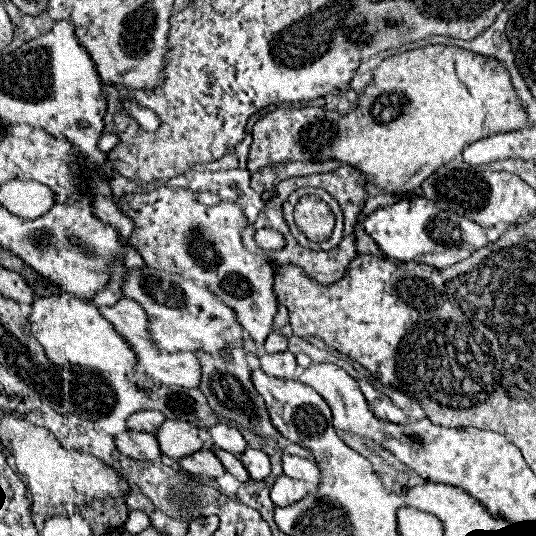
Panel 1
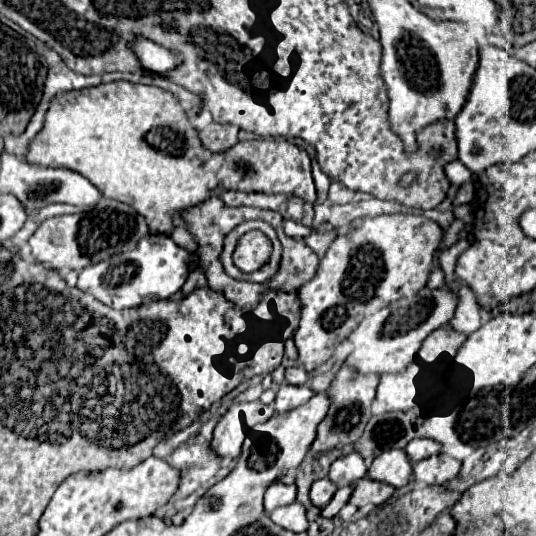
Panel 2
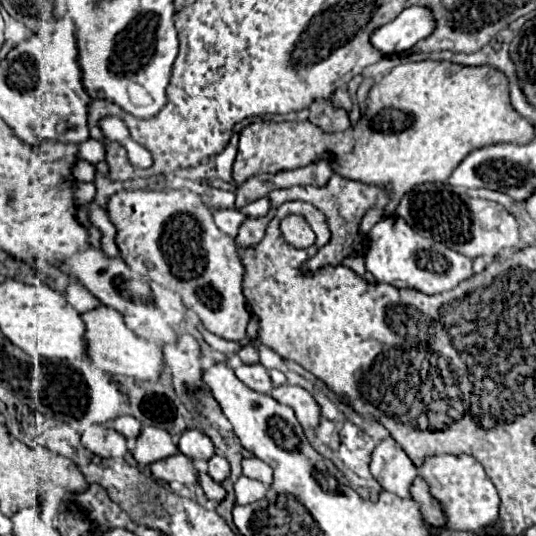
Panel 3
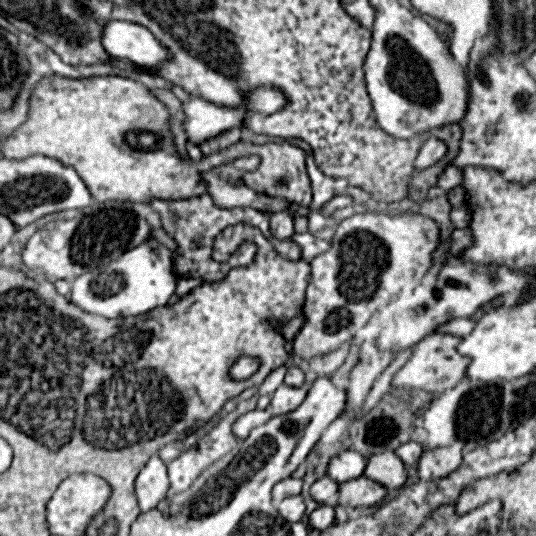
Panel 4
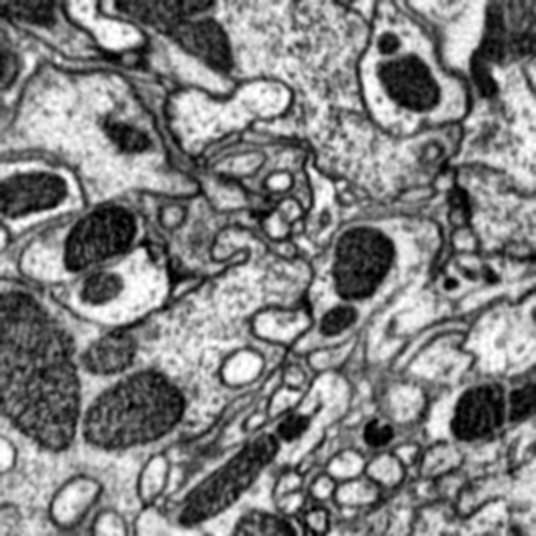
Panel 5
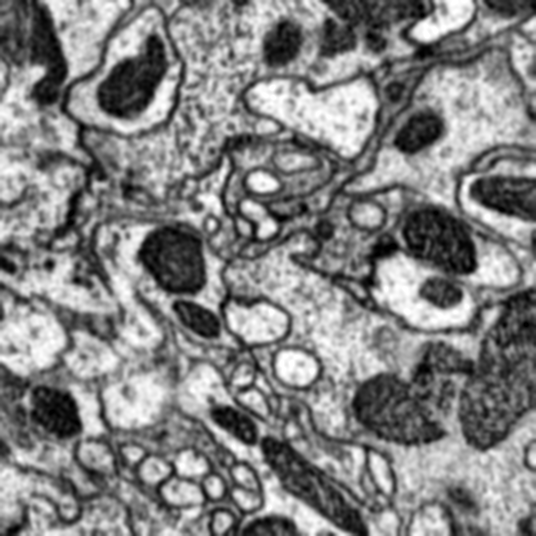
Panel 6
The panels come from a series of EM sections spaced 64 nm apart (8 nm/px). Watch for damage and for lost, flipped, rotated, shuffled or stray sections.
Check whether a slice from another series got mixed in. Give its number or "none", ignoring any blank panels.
none

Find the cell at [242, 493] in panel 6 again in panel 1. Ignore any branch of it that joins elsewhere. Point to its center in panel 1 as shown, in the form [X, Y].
[284, 491]

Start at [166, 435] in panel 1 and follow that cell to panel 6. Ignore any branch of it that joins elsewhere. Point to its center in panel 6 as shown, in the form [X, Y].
[153, 471]

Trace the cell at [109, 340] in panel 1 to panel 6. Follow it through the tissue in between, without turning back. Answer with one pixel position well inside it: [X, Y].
[26, 337]

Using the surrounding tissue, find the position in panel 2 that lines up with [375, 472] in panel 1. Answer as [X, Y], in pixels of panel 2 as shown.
[201, 507]

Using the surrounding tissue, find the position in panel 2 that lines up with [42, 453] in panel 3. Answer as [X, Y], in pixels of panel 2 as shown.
[499, 479]

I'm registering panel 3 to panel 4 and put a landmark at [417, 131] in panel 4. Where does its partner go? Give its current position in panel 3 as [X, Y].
[130, 107]

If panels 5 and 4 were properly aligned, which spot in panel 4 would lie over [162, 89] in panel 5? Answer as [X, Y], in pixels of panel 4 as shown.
[162, 89]

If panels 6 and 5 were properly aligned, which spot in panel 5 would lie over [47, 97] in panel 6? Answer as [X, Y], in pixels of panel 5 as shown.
[488, 97]

